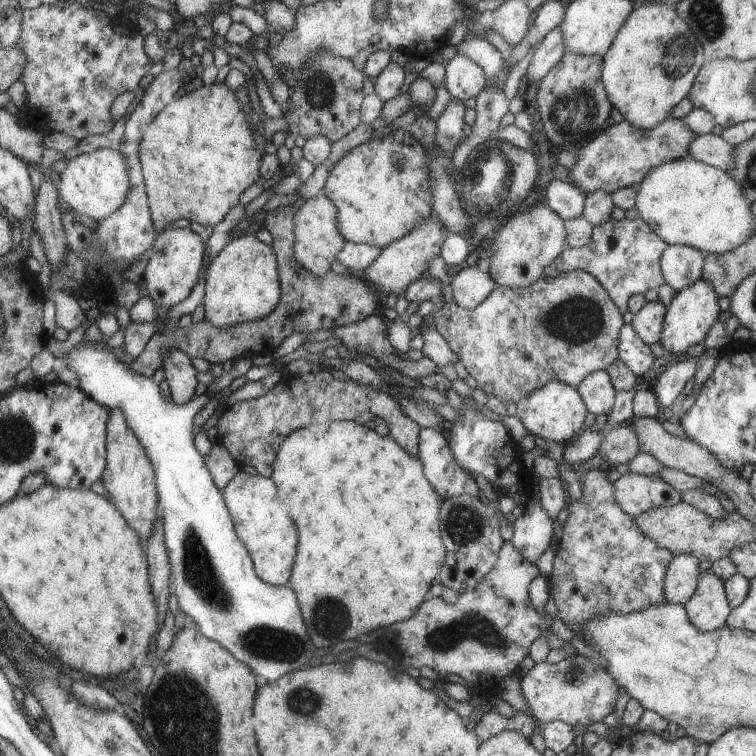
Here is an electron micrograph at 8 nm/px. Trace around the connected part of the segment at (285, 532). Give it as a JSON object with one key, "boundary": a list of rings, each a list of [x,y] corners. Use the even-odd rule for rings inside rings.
{"boundary":[[[239,470],[238,475],[221,492],[225,496],[226,508],[233,518],[238,540],[253,558],[254,572],[266,584],[275,587],[279,584],[285,585],[293,566],[297,530],[287,512],[279,506],[281,498],[277,486],[269,477],[259,474],[248,476]]]}

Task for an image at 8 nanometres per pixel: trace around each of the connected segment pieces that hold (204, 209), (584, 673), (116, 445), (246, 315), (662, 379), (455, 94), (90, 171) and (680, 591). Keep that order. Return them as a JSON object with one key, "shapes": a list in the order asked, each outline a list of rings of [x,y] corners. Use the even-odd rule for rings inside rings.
{"shapes":[[[[214,82],[210,86],[201,85],[187,95],[177,94],[169,100],[147,124],[138,145],[138,158],[142,161],[143,180],[150,197],[151,220],[155,232],[159,233],[168,229],[168,223],[176,219],[209,227],[222,221],[227,210],[237,204],[239,194],[256,182],[261,152],[255,148],[247,118],[241,112],[233,91],[224,83]]],[[[581,655],[565,658],[557,664],[535,663],[519,679],[521,694],[533,718],[542,724],[561,721],[571,727],[601,721],[616,704],[618,684],[595,660]]],[[[111,409],[109,414],[109,423],[106,425],[106,465],[101,479],[103,487],[111,503],[115,504],[115,509],[127,520],[127,525],[146,542],[157,522],[158,492],[154,484],[154,468],[122,413],[118,409]]],[[[238,235],[211,260],[205,274],[203,309],[205,319],[215,328],[233,327],[257,321],[270,315],[281,302],[281,282],[278,281],[277,258],[267,244],[255,236]]],[[[696,358],[681,360],[667,365],[651,384],[658,405],[669,407],[684,390],[696,371]]],[[[456,53],[443,66],[445,68],[443,84],[451,99],[464,103],[469,98],[476,98],[487,86],[481,66],[467,56]]],[[[101,148],[71,158],[66,162],[60,179],[57,196],[59,195],[75,213],[89,216],[95,221],[110,216],[111,212],[122,207],[130,189],[126,158],[111,148]]],[[[691,554],[673,555],[661,587],[664,603],[685,605],[698,585],[700,564]]]]}

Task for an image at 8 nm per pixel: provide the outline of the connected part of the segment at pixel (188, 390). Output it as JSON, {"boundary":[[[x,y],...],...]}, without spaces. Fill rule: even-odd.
{"boundary":[[[173,350],[167,358],[163,358],[161,369],[165,372],[164,380],[169,385],[171,402],[183,405],[194,399],[198,372],[193,366],[193,360],[185,353]]]}

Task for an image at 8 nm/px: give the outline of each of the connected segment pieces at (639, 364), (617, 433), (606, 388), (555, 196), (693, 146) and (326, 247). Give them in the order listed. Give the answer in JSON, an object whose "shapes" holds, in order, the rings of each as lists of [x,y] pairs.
{"shapes":[[[[623,324],[618,333],[618,360],[636,377],[641,377],[651,366],[654,356],[650,346],[645,345],[631,324]]],[[[633,425],[615,426],[604,435],[596,453],[604,458],[606,468],[614,468],[622,463],[629,463],[641,451],[638,436]]],[[[606,370],[591,373],[580,383],[576,389],[583,402],[586,404],[586,412],[597,416],[610,413],[613,410],[614,390],[613,382],[609,380]]],[[[553,179],[545,188],[545,204],[563,220],[582,215],[586,194],[571,182]]],[[[711,133],[699,134],[691,140],[689,152],[690,157],[695,161],[719,168],[723,171],[729,170],[733,164],[733,147],[729,146],[720,136]]],[[[322,193],[305,200],[294,215],[294,260],[315,277],[323,277],[345,246],[338,232],[338,210]]]]}

